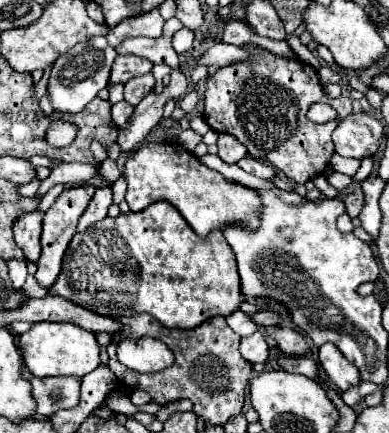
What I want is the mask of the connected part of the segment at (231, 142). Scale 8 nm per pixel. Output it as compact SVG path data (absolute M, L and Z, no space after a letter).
M221 133L217 145L221 149L221 159L227 161L227 163L237 163L243 155L247 155L247 149L233 135Z

